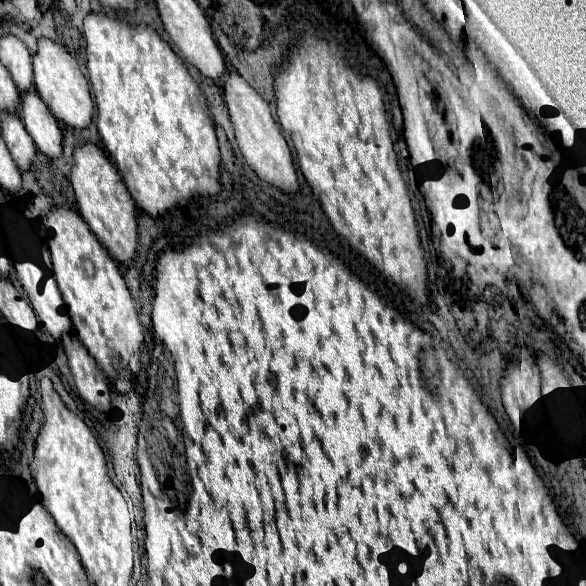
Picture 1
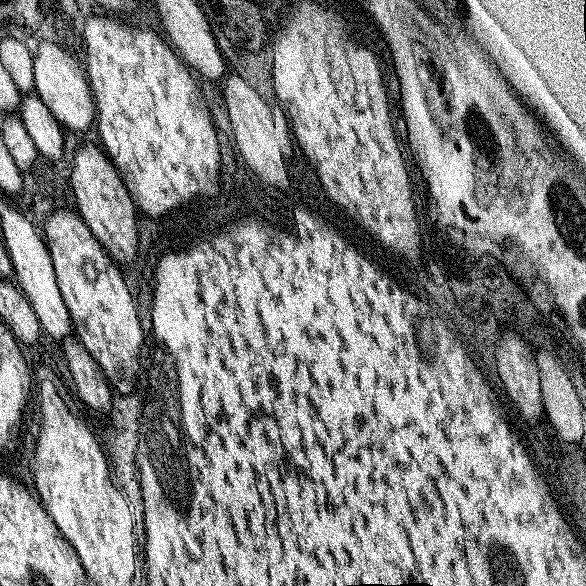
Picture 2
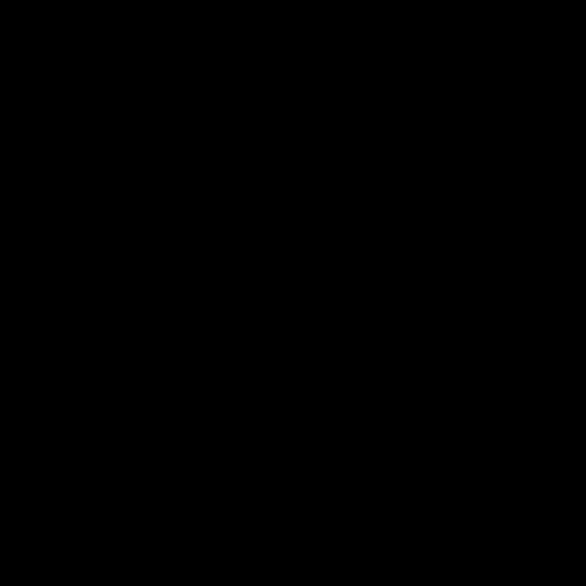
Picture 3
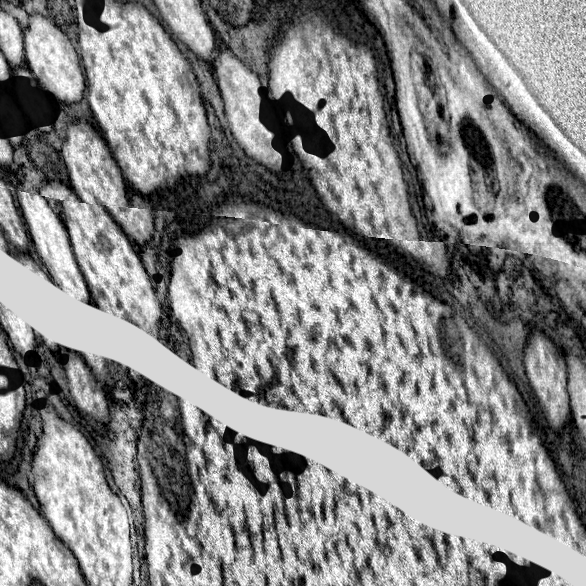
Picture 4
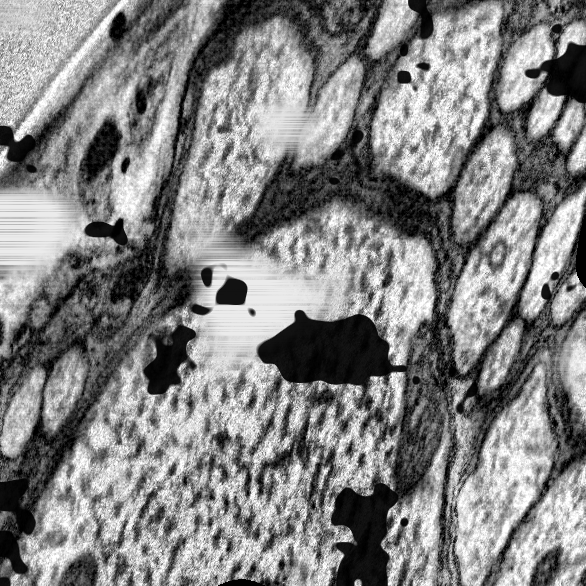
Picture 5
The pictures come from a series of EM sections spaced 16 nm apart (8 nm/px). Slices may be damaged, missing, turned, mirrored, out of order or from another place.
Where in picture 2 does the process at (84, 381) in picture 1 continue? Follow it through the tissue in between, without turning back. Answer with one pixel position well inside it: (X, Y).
(96, 391)

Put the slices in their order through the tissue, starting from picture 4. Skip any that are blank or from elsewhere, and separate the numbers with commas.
4, 1, 2, 5

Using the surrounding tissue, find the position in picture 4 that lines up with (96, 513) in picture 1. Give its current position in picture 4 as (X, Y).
(95, 520)

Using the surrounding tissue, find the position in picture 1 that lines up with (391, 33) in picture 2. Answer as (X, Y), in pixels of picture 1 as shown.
(396, 64)

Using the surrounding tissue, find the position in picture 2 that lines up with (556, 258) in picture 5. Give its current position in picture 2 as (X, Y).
(32, 275)

